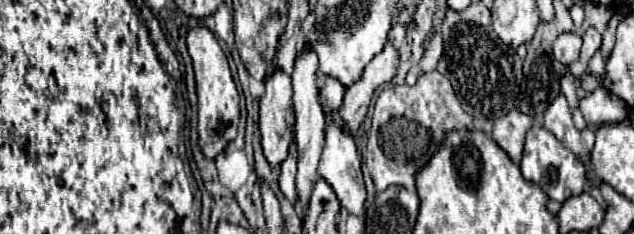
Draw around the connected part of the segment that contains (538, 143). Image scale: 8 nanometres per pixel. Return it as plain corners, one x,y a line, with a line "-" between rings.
536,125
530,129
530,133
526,133
526,145
524,145
524,157
520,163
522,175
526,177
526,181
536,183
550,199
556,201
566,201
568,197
580,195
584,191
584,165
582,161
570,151
566,149
548,129

